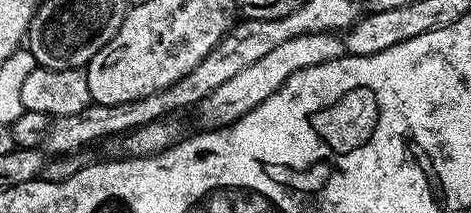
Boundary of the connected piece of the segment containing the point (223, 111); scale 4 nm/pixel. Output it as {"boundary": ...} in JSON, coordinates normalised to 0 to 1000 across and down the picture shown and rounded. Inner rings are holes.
{"boundary":[[[679,150],[677,160],[635,160],[635,178],[618,178],[611,197],[599,197],[586,235],[573,235],[558,272],[548,272],[533,310],[522,310],[510,347],[499,347],[486,380],[473,385],[439,460],[416,493],[418,563],[425,596],[435,610],[456,601],[484,601],[516,535],[541,516],[550,479],[567,479],[618,347],[635,347],[635,329],[652,329],[652,310],[677,310],[686,291],[718,282],[735,258],[732,197],[722,164],[705,150]]]}

